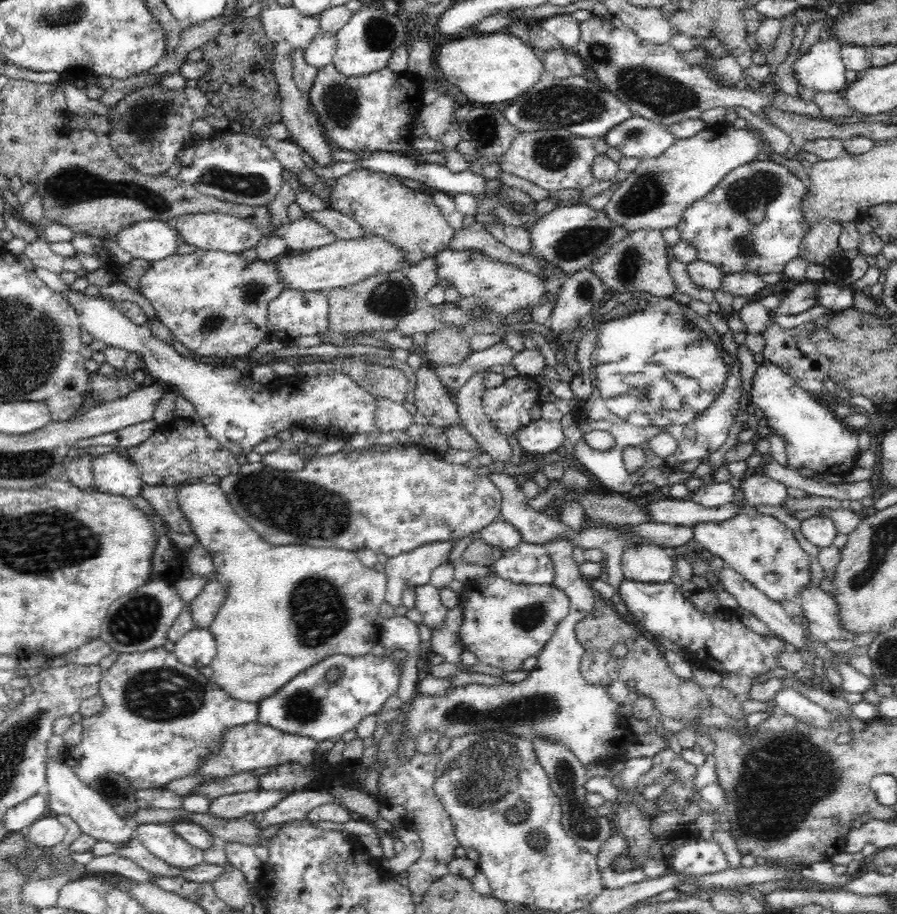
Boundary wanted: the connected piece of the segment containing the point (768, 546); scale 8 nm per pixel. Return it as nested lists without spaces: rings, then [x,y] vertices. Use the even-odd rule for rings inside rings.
[[[758,511],[744,512],[744,516],[736,515],[728,522],[696,523],[691,526],[691,529],[694,540],[700,546],[704,546],[705,555],[716,554],[716,556],[722,556],[726,565],[730,564],[730,568],[746,578],[753,587],[764,592],[764,595],[768,596],[768,599],[774,603],[780,603],[783,600],[797,602],[811,582],[808,554],[796,542],[792,530],[771,515],[764,515],[758,513]]]

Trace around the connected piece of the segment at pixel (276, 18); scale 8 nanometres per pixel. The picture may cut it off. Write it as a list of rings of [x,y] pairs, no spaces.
[[[277,2],[266,5],[259,13],[260,24],[270,40],[287,42],[291,48],[301,48],[314,40],[321,30],[319,14],[304,16],[297,8],[282,6]]]

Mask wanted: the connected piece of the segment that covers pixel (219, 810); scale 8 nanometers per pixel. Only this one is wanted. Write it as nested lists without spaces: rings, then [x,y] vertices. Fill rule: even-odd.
[[[252,790],[248,792],[238,792],[238,794],[228,794],[211,799],[208,813],[216,818],[232,820],[242,819],[250,812],[264,812],[269,808],[274,808],[279,800],[282,800],[290,792],[285,790]]]

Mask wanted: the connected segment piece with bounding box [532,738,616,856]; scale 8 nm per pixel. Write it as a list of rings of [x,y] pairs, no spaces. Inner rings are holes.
[[[534,738],[532,742],[534,743],[533,747],[539,763],[549,776],[550,786],[556,798],[560,799],[560,804],[562,805],[560,823],[564,825],[564,829],[578,843],[578,846],[598,856],[600,845],[610,836],[616,834],[616,830],[610,819],[601,818],[596,809],[590,809],[586,804],[586,766],[576,758],[572,750],[566,748],[565,744],[557,742],[557,740]]]

